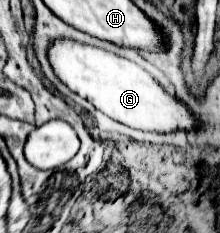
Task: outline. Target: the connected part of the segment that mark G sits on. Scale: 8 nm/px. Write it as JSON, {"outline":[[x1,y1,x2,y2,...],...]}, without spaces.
{"outline":[[56,39,50,45,48,55,62,83,66,83,76,95,84,97,96,109,100,109,104,115,118,123,124,123,138,131,162,135,176,131,194,133,202,127,202,121,186,103,182,103,174,93,166,91,164,85,156,81,148,71,124,57,70,39]]}

